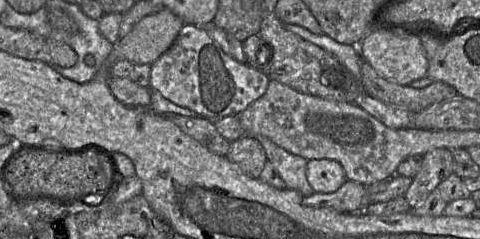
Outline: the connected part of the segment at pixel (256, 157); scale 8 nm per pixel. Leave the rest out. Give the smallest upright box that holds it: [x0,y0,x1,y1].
[226,135,267,179]

